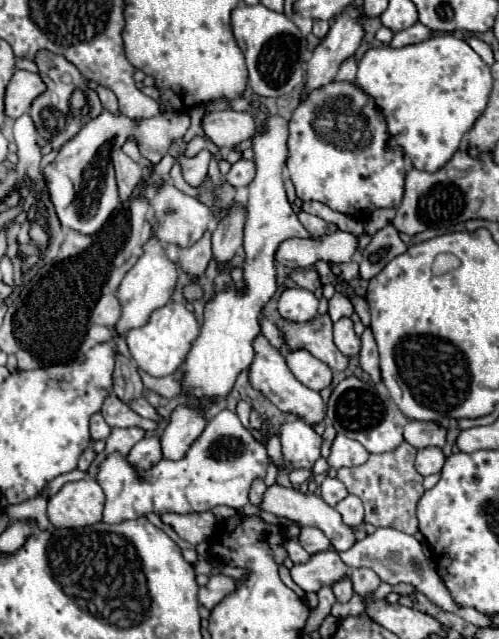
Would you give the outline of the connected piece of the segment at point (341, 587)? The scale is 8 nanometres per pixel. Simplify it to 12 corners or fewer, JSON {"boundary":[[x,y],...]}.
{"boundary":[[349,578],[333,586],[339,602],[349,602],[353,586]]}

